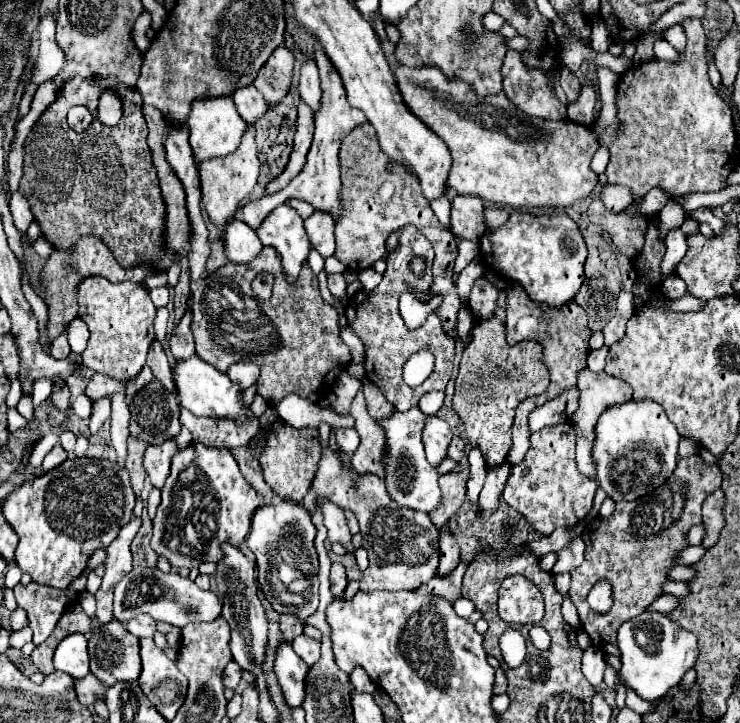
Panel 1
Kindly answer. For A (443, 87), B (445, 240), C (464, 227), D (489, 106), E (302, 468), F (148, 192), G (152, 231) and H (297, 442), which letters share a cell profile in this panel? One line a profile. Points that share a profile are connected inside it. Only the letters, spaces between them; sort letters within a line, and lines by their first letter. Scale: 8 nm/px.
A D
B
C
E H
F G

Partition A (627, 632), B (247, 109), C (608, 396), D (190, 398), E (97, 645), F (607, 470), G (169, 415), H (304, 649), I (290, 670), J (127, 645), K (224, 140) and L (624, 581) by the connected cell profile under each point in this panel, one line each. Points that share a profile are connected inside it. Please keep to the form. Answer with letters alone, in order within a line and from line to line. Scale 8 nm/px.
A
B
C
D
E J
F
G
H
I
K
L

